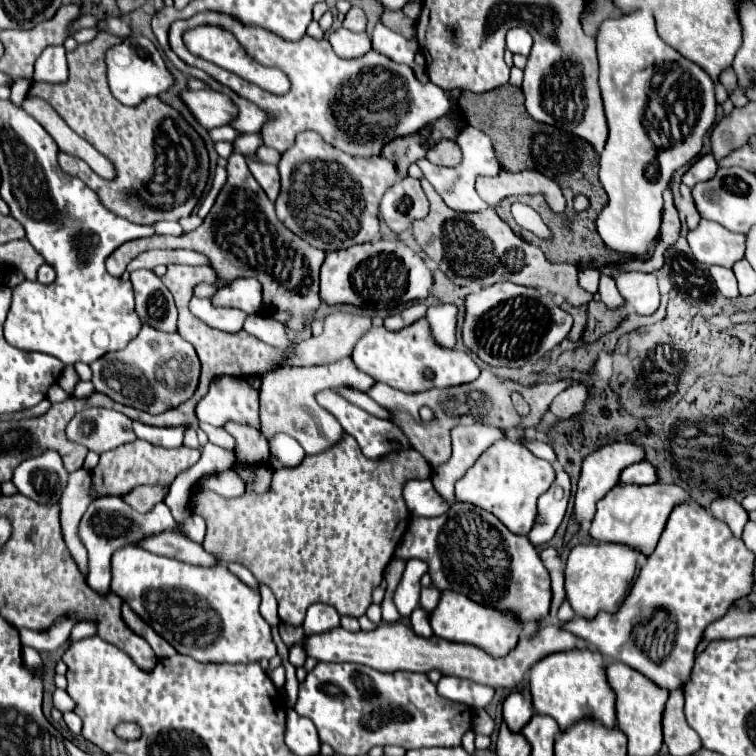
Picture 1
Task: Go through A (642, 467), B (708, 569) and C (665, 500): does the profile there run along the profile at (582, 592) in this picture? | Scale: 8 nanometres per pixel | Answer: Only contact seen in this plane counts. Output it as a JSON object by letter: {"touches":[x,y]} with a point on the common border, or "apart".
{"A":"apart","B":{"touches":[608,612]},"C":{"touches":[620,544]}}

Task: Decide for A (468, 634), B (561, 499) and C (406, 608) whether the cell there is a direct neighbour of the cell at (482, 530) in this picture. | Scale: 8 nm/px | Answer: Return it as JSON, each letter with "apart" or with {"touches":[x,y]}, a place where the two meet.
{"A":{"touches":[485,605]},"B":{"touches":[531,542]},"C":{"touches":[421,560]}}

